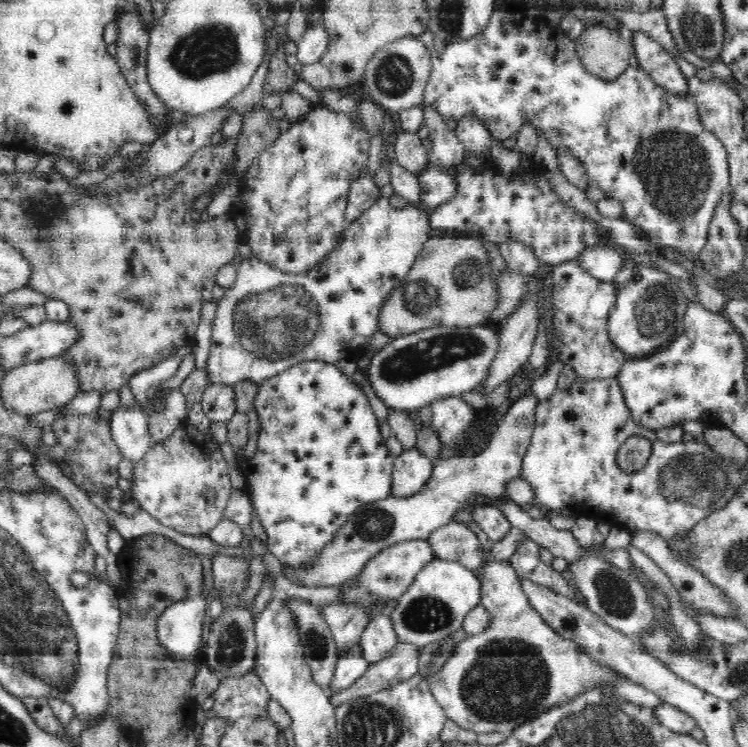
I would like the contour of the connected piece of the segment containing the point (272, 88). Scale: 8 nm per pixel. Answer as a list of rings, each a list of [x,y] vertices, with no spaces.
[[[284,42],[280,43],[274,50],[268,62],[268,73],[264,81],[264,94],[277,93],[283,95],[291,92],[292,86],[298,82],[299,75],[286,63],[284,54]]]

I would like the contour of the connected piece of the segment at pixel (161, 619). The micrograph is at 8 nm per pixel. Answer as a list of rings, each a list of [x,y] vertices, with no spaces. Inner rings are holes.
[[[201,593],[170,604],[158,616],[159,644],[173,658],[190,661],[201,656],[204,647],[202,620],[208,608],[208,602]]]

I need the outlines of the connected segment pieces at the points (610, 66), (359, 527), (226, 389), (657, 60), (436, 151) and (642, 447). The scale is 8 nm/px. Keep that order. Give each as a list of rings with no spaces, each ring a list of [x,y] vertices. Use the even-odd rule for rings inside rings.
[[[601,24],[596,26],[585,26],[582,34],[575,40],[575,48],[586,72],[602,80],[616,80],[618,76],[626,72],[630,66],[628,58],[632,53],[630,48],[618,30],[606,28]]]
[[[529,386],[524,387],[527,392],[524,390],[522,396],[513,398],[510,406],[503,411],[497,432],[480,454],[435,460],[432,476],[422,490],[409,497],[390,495],[384,500],[363,504],[340,526],[334,540],[322,548],[312,564],[308,562],[306,566],[300,564],[300,568],[289,568],[282,563],[282,573],[293,583],[302,586],[335,587],[356,578],[362,572],[366,560],[384,548],[406,540],[426,539],[438,528],[450,524],[456,512],[468,508],[467,501],[470,498],[492,505],[498,500],[506,500],[508,482],[520,478],[522,458],[535,428],[535,410],[539,403]]]
[[[209,384],[203,392],[201,406],[211,422],[227,424],[238,411],[232,385]]]
[[[634,31],[634,54],[639,67],[664,90],[674,96],[690,96],[688,81],[680,71],[676,59],[665,51],[662,46],[642,31]]]
[[[422,104],[425,125],[428,126],[429,138],[432,140],[432,150],[429,153],[431,166],[448,169],[459,166],[469,154],[455,131],[448,129],[446,120],[434,107]]]
[[[640,436],[628,438],[618,449],[616,455],[619,468],[624,474],[634,474],[648,464],[652,454],[652,445],[648,439]]]

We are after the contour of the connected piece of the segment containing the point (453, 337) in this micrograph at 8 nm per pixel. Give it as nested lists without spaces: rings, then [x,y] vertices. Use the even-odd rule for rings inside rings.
[[[436,326],[420,330],[414,334],[396,336],[391,343],[373,352],[370,365],[366,368],[367,378],[375,394],[390,409],[410,411],[430,405],[435,400],[451,397],[456,399],[466,392],[480,392],[478,389],[488,378],[496,354],[498,354],[499,334],[486,326],[452,327]]]

